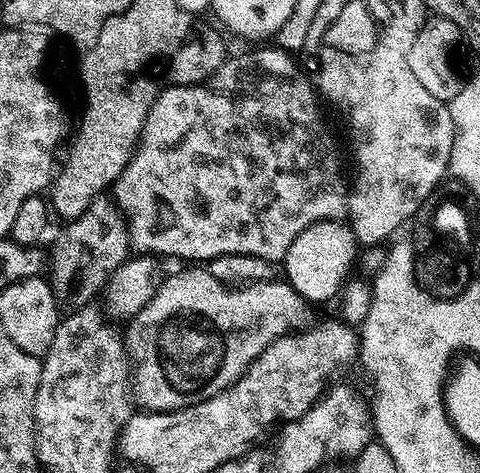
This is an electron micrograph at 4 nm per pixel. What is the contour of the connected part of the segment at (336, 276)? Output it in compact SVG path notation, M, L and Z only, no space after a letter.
M344 220L316 221L299 235L295 235L295 243L291 243L283 262L283 277L306 302L329 301L336 293L338 296L350 280L349 272L353 269L353 260L356 257L358 260L359 242Z

